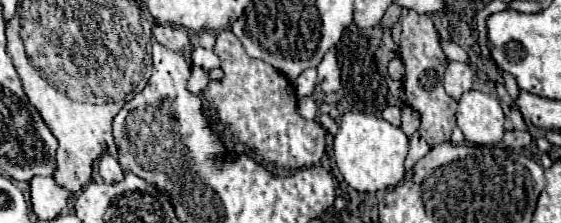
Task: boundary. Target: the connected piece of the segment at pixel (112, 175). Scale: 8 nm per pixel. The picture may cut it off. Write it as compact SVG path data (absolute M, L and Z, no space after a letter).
M104 153L100 157L100 165L98 165L98 171L100 171L100 177L106 181L106 183L116 183L124 177L122 169L120 169L120 163L116 157Z

